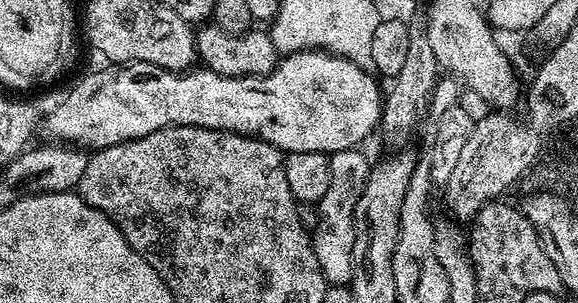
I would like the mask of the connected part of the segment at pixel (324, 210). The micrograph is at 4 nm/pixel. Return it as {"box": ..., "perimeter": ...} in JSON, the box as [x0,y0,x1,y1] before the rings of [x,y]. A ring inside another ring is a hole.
{"box":[311,147,370,286],"perimeter":[[[359,147],[347,148],[341,152],[333,152],[328,157],[330,162],[330,187],[322,194],[320,203],[315,205],[316,232],[311,233],[314,246],[314,258],[318,258],[318,266],[324,279],[332,286],[351,285],[354,266],[354,242],[356,241],[356,207],[358,198],[362,198],[362,190],[368,181],[370,160],[360,153]]]}

